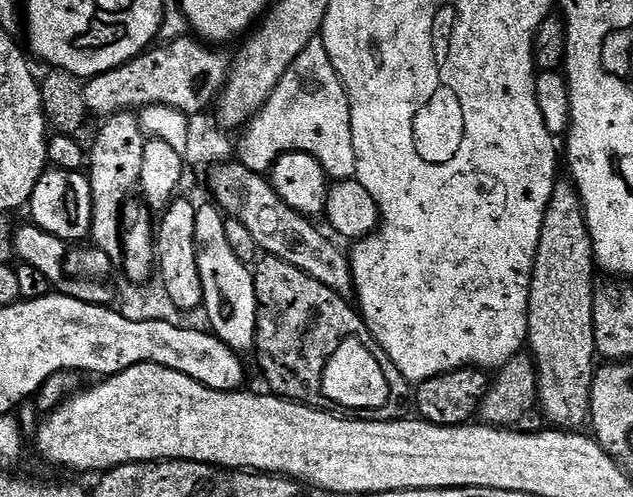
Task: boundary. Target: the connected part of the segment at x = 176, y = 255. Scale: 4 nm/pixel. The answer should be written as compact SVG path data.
M178 197L160 215L155 226L155 270L159 281L174 301L176 308L193 312L202 305L199 266L195 256L195 216L197 206Z

